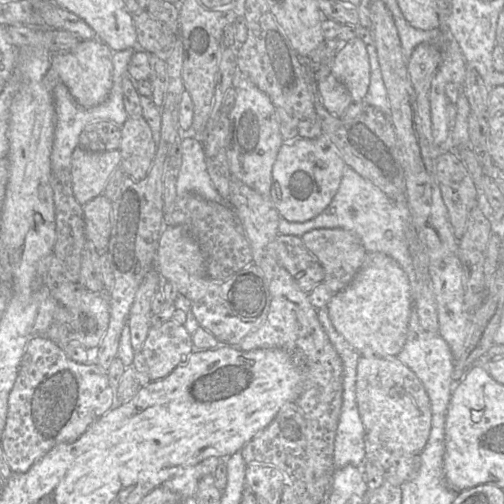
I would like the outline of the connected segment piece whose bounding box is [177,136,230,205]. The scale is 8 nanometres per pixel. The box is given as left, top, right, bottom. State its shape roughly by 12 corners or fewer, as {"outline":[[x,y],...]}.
{"outline":[[183,140],[177,196],[230,205],[210,178],[203,143]]}

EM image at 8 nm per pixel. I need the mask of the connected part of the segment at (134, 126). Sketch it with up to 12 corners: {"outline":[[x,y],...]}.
{"outline":[[145,119],[121,127],[120,167],[144,179],[157,145]]}

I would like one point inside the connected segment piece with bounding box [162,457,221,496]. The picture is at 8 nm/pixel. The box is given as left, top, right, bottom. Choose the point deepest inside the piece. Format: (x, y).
(186, 482)

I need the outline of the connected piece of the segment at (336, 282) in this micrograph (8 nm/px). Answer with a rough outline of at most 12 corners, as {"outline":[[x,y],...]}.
{"outline":[[342,228],[302,236],[335,294],[360,270],[367,251]]}

